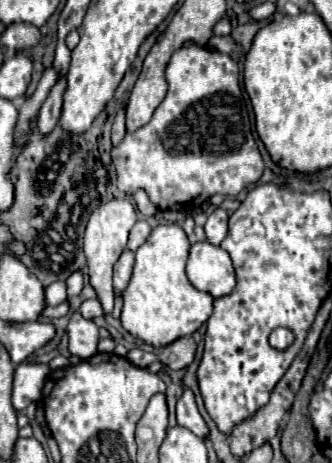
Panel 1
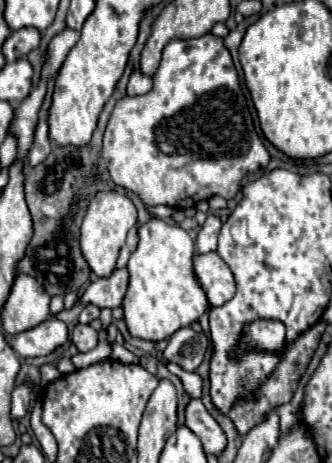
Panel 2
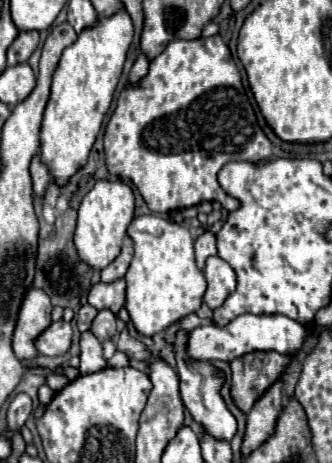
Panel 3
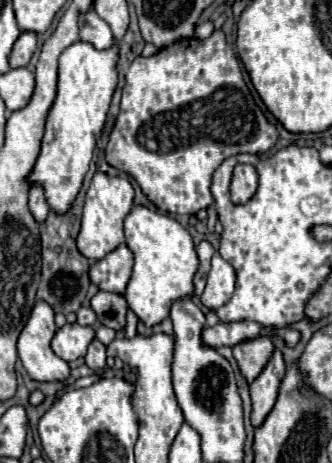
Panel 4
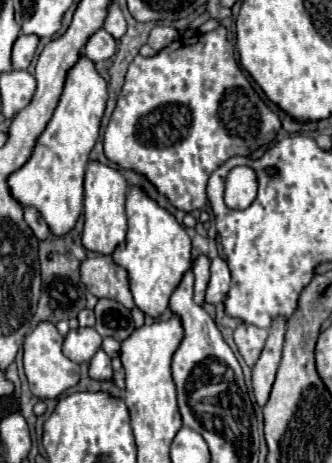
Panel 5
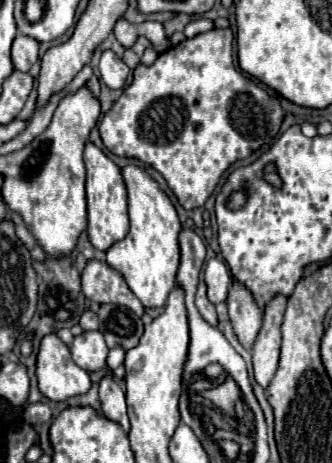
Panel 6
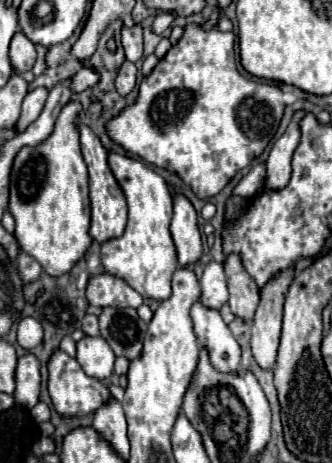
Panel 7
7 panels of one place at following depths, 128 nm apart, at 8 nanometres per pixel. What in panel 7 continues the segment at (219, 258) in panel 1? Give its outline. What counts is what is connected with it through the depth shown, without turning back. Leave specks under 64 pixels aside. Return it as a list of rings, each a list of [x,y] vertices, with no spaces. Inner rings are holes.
[[[214,260],[210,264],[206,264],[204,274],[200,278],[200,288],[202,288],[200,302],[206,308],[220,310],[228,302],[228,288],[226,288],[224,266],[214,262]]]

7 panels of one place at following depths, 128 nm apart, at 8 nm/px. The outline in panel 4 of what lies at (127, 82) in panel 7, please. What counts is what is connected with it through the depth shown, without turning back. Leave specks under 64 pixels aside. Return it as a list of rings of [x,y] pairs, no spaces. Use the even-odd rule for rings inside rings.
[[[94,10],[80,16],[80,40],[92,44],[96,50],[106,50],[114,46],[110,26],[104,20],[100,20],[100,16]]]

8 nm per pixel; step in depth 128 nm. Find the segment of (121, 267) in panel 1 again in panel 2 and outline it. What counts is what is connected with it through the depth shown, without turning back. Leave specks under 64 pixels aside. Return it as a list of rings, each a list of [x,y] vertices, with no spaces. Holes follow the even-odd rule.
[[[114,270],[108,278],[98,278],[82,294],[82,304],[94,304],[98,308],[116,308],[122,304],[128,288],[128,270]]]

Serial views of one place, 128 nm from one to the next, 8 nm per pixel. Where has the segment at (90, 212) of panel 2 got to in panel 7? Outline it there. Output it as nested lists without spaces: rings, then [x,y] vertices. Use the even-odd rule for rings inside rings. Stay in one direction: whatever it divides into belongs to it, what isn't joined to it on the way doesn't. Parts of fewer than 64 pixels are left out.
[[[78,124],[76,126],[80,132],[80,144],[82,144],[82,156],[86,160],[88,172],[90,172],[90,202],[92,202],[92,226],[90,226],[90,236],[98,242],[110,240],[120,236],[120,232],[124,232],[126,226],[126,200],[124,194],[120,192],[120,186],[116,184],[116,178],[112,176],[110,168],[108,168],[108,154],[104,150],[104,146],[100,144],[98,136],[86,126],[86,124]]]

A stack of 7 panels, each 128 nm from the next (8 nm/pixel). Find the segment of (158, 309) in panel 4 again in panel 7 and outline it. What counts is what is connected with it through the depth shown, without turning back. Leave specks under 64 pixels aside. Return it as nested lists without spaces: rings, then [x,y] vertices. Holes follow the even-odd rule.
[[[108,152],[108,166],[126,196],[128,224],[122,236],[110,238],[102,244],[102,266],[108,274],[126,280],[140,296],[166,300],[172,294],[170,280],[178,266],[176,248],[168,232],[168,224],[172,218],[172,196],[168,192],[168,184],[150,166],[124,154]]]

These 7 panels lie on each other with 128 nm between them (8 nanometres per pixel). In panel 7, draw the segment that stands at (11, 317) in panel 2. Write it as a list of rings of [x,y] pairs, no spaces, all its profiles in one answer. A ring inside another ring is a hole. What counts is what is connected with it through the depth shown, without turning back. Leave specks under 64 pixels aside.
[[[60,350],[56,352],[56,356],[52,356],[52,360],[48,364],[48,370],[50,370],[48,392],[50,392],[50,398],[52,398],[52,405],[60,416],[78,416],[78,418],[84,418],[88,414],[94,414],[100,406],[108,404],[108,400],[112,398],[108,386],[104,386],[96,378],[86,376],[84,370],[80,368],[80,364],[74,358],[70,358],[68,354],[64,354]]]

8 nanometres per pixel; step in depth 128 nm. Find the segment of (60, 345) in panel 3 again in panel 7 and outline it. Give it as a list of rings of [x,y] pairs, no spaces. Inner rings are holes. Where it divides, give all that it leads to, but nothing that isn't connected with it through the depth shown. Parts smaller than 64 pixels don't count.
[[[86,336],[76,344],[76,348],[78,348],[76,360],[88,376],[98,378],[98,380],[110,378],[110,374],[114,372],[116,356],[114,356],[112,348],[108,348],[108,344],[104,344],[104,338]]]

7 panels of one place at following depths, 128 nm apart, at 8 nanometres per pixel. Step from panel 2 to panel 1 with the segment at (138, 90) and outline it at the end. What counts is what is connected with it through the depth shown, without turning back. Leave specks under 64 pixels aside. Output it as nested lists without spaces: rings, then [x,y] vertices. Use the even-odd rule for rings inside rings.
[[[122,104],[122,108],[118,110],[114,124],[112,124],[112,144],[118,144],[124,138],[126,132],[126,104]]]

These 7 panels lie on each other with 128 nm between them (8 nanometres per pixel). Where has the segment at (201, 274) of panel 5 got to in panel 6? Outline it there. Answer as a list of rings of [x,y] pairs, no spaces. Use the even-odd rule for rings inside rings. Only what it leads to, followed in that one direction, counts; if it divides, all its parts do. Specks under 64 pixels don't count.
[[[200,280],[200,284],[198,284],[198,292],[196,292],[196,308],[198,308],[200,316],[202,316],[210,326],[218,326],[218,316],[216,316],[214,304],[206,298],[206,284],[204,284],[204,280]]]

